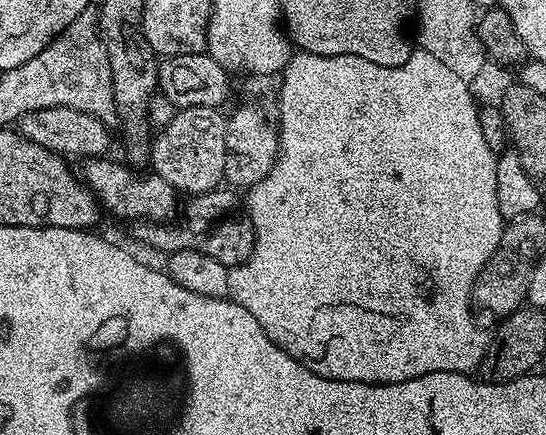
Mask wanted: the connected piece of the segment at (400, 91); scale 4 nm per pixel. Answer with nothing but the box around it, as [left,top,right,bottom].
[228,49,504,384]

